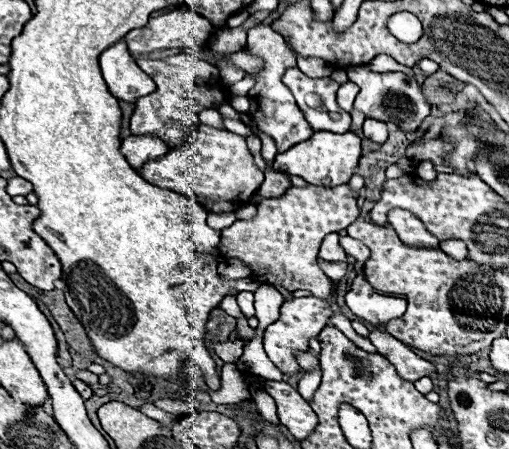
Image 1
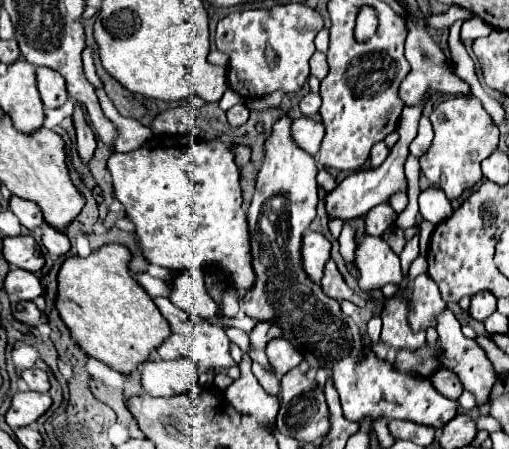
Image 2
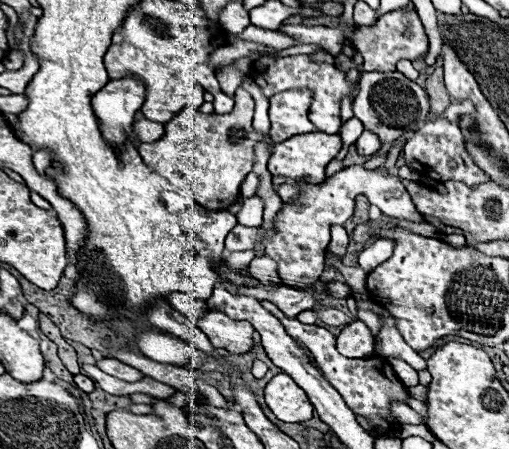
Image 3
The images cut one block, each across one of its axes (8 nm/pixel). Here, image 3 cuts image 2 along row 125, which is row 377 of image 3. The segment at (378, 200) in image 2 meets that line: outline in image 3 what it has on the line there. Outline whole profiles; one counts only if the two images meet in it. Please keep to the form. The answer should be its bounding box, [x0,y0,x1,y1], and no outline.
[388,358,418,386]

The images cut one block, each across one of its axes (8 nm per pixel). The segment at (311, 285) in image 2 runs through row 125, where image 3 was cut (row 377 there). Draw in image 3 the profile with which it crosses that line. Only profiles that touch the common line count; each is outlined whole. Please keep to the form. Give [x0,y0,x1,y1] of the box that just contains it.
[264,374,314,424]

